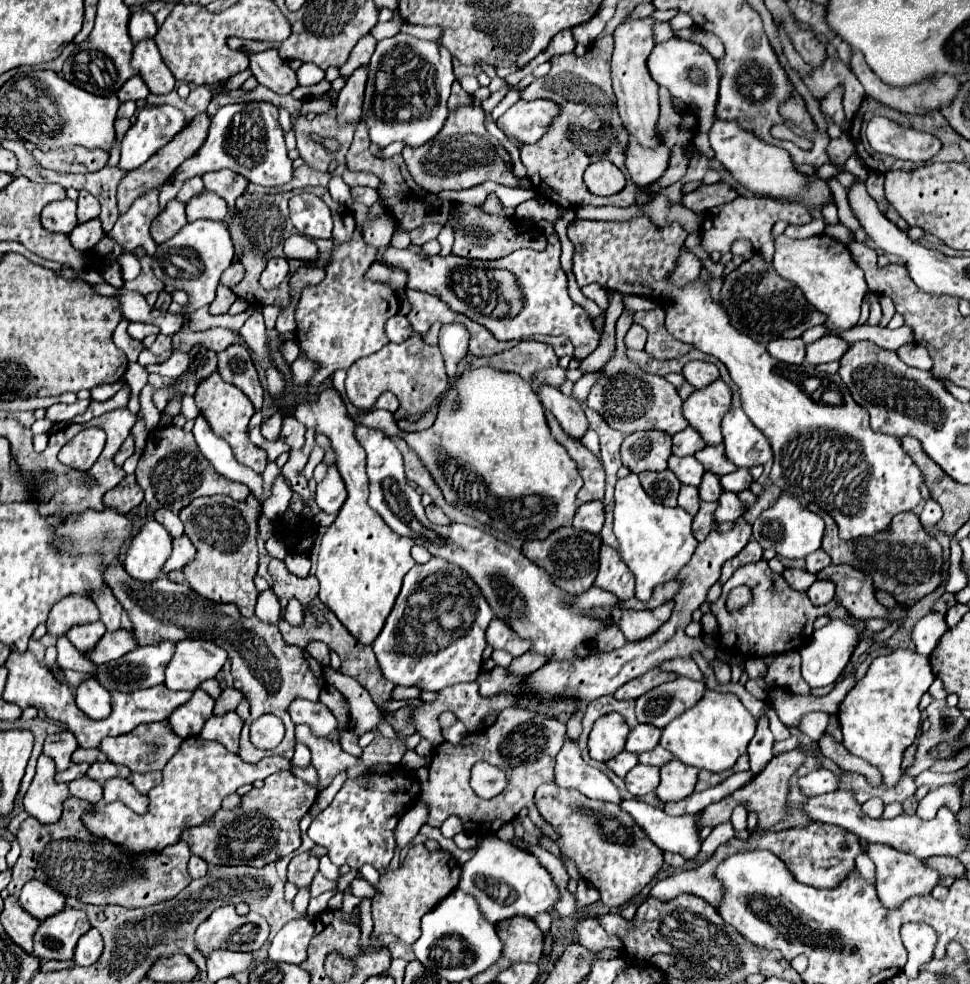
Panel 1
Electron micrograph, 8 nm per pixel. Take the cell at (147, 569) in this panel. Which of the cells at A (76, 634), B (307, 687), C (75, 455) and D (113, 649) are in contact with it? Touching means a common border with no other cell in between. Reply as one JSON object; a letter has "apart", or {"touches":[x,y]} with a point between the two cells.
{"A":"apart","B":{"touches":[138,579]},"C":"apart","D":"apart"}

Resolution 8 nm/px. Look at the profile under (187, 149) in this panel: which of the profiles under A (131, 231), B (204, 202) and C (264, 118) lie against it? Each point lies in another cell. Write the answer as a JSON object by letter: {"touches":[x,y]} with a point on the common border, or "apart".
{"A":{"touches":[138,197]},"B":"apart","C":{"touches":[179,166]}}

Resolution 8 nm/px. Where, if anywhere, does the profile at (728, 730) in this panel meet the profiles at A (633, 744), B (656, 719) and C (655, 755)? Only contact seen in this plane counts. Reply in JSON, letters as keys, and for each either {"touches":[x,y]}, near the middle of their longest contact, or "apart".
{"A":{"touches":[660,737]},"B":{"touches":[686,709]},"C":{"touches":[667,749]}}

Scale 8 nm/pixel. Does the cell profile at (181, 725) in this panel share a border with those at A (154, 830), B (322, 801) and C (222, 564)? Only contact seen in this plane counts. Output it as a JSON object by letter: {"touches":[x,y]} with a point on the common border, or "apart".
{"A":{"touches":[191,736]},"B":"apart","C":"apart"}

